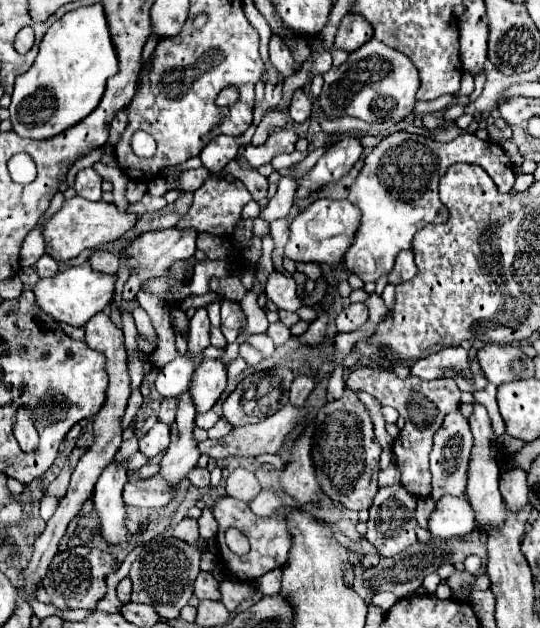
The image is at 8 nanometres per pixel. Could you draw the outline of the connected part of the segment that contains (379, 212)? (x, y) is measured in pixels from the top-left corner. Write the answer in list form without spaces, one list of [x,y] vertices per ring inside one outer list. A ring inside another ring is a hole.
[[[395,131],[379,141],[377,147],[365,157],[363,169],[349,189],[349,201],[359,207],[361,221],[355,239],[349,245],[343,263],[363,283],[377,281],[383,273],[393,269],[395,257],[403,249],[411,249],[413,235],[427,223],[447,219],[447,209],[439,201],[439,181],[455,163],[475,163],[483,167],[495,181],[501,193],[511,193],[515,171],[503,149],[493,141],[481,141],[473,133],[461,133],[449,143],[435,141],[425,135]],[[443,211],[443,217],[441,217]]]

